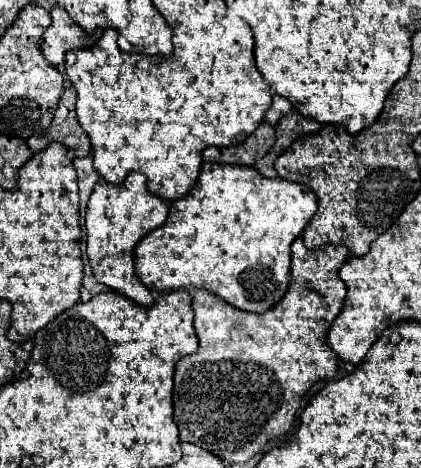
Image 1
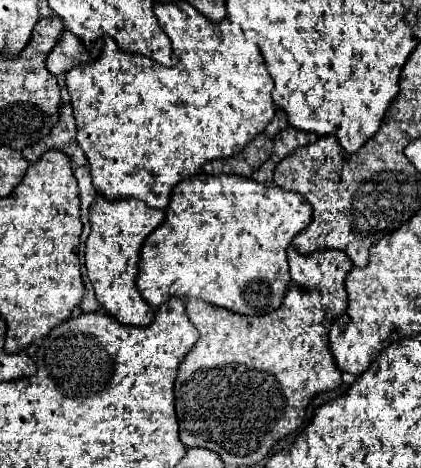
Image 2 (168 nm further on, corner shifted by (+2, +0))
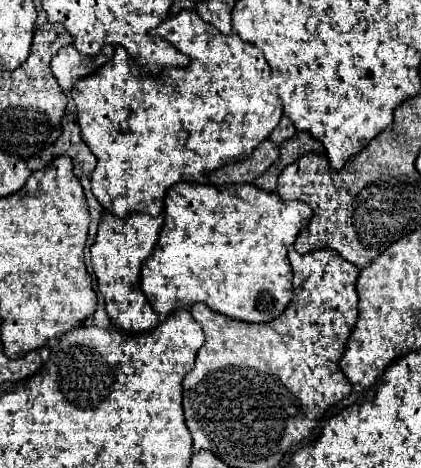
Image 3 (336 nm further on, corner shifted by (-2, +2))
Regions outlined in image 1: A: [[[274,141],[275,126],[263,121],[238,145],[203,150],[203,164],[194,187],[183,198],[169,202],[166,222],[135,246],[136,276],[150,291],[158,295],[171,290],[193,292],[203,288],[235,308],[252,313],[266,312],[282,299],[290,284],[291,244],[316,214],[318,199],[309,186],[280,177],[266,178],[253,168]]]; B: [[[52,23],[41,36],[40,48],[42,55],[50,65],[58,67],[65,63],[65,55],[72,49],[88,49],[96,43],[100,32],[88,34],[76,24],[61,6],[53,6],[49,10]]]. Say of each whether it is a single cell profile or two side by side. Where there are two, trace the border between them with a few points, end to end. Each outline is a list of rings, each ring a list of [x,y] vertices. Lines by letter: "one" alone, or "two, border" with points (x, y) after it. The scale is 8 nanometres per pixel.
A: two, border (203, 162), (215, 161), (252, 166)
B: one

